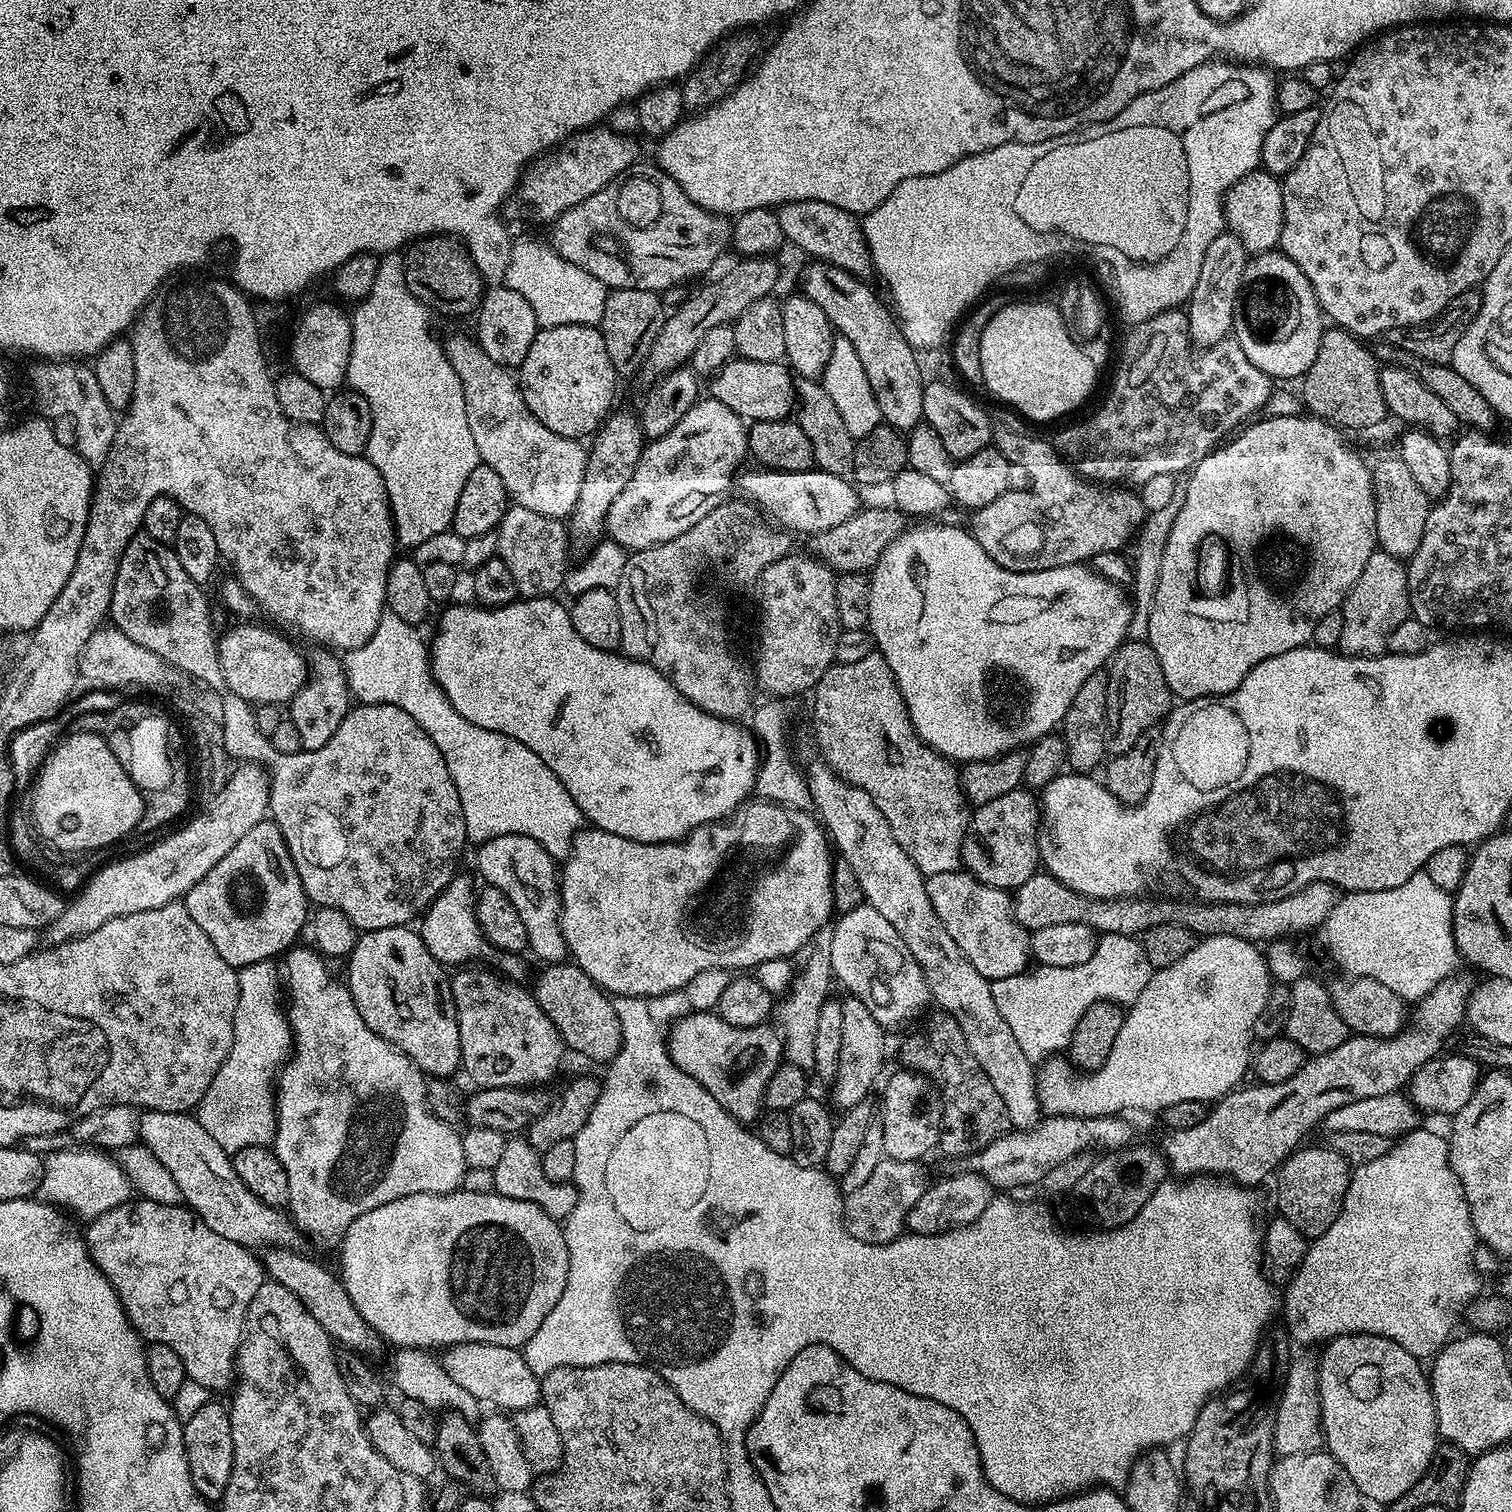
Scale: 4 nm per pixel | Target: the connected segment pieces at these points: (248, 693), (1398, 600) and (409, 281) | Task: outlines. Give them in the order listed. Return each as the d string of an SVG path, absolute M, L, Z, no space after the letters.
M236 622L232 629L219 637L219 655L221 664L222 678L225 679L225 689L231 695L247 700L249 705L259 706L262 704L278 704L287 705L293 698L294 694L298 694L298 690L302 690L302 686L308 681L308 665L309 661L303 656L290 641L284 636L279 636L275 632L277 629L263 628L260 624L252 624L256 622Z
M1377 550L1370 554L1358 582L1345 596L1342 605L1344 625L1339 651L1345 656L1383 656L1388 652L1390 633L1398 622L1409 619L1408 569L1405 561L1394 554Z
M443 234L417 239L407 249L404 256L404 281L414 298L428 305L429 309L437 313L449 312L452 316L471 317L479 309L486 291L480 271L468 257L467 251L455 239Z

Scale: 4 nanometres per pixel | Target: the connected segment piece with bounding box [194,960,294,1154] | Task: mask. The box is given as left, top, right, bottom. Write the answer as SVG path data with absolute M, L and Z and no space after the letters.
M263 960L239 969L240 997L232 1049L194 1109L196 1121L206 1126L206 1134L229 1154L246 1146L268 1146L276 1139L276 1077L294 1045L281 993L276 993L278 972L272 966L272 960Z

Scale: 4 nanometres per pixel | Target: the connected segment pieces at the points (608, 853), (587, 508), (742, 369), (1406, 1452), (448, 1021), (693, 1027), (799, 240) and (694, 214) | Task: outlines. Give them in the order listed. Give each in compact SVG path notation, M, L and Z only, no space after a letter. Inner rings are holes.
M757 799L756 804L745 802L727 820L706 823L695 828L690 835L683 840L672 841L670 843L638 843L626 838L618 838L618 834L610 834L601 828L585 826L576 833L572 843L572 852L568 859L563 861L559 869L560 878L560 933L562 934L568 953L587 976L591 978L605 992L613 997L618 996L661 996L667 992L679 992L683 990L694 978L694 974L700 973L707 968L727 968L729 970L756 970L766 962L779 960L781 958L795 957L792 948L799 950L796 946L796 916L752 916L752 912L760 912L760 896L768 896L768 892L800 892L800 884L808 884L808 876L812 872L825 872L832 874L834 867L833 849L830 847L829 837L822 827L819 819L809 811L785 807L780 803L769 802L766 799ZM800 828L799 843L792 850L788 848L786 842L782 842L788 834ZM744 852L752 852L756 858L766 860L766 868L759 870L750 876L756 886L750 888L750 894L744 902ZM716 903L720 903L720 908L724 912L716 912ZM712 928L720 932L716 944L712 944Z
M616 410L600 425L592 442L586 474L582 478L582 491L578 493L576 508L567 521L568 539L573 549L591 550L605 539L610 506L614 506L614 500L622 494L622 488L630 482L630 474L634 474L634 466L638 466L638 458L644 453L646 437L635 411Z
M733 358L723 364L710 377L712 383L711 399L720 400L722 406L730 406L745 422L757 420L786 420L793 415L794 401L797 399L794 376L787 363L754 362Z
M1370 1334L1334 1336L1323 1348L1324 1357L1318 1360L1323 1447L1344 1467L1365 1501L1377 1500L1390 1506L1426 1474L1436 1452L1436 1407L1429 1377L1425 1369L1424 1372L1420 1369L1421 1361L1406 1354L1406 1350L1402 1350L1398 1342L1390 1342L1390 1338Z
M405 926L357 935L356 945L346 957L346 964L346 983L354 998L354 1006L358 1006L362 1022L366 1022L374 1034L386 1038L394 1047L402 1050L429 1077L452 1078L456 1071L461 1071L460 1031L456 1021L456 1007L452 1001L452 981L434 954L426 950L419 931Z
M715 1011L689 1012L681 1016L668 1030L668 1053L676 1066L690 1078L694 1078L706 1091L714 1094L714 1102L718 1102L734 1119L745 1126L752 1126L761 1119L764 1108L764 1095L770 1078L780 1069L784 1060L784 1042L781 1033L775 1027L768 1028L767 1023L749 1028L730 1026Z
M790 202L775 209L778 226L782 226L785 241L796 248L801 248L813 261L833 264L835 268L846 270L852 276L868 278L873 275L872 255L864 237L861 221L830 202Z
M637 162L633 164L625 175L610 182L602 190L598 190L598 194L590 194L590 198L586 198L586 202L578 202L578 206L563 212L557 220L552 221L550 231L552 231L552 237L550 237L552 249L562 258L566 258L566 262L574 262L574 266L582 266L582 270L586 270L586 274L594 274L594 278L598 278L598 282L602 282L609 290L629 288L630 290L650 290L657 294L664 294L667 288L672 288L675 284L680 284L683 280L692 280L695 276L710 271L715 266L716 259L730 248L729 221L723 216L715 215L702 206L698 206L698 202L686 198L686 190L682 190L682 186L678 186L678 182L674 182L674 178L670 178L655 163Z

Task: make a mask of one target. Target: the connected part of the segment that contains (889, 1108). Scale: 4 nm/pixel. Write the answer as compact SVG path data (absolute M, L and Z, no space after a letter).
M899 1070L884 1084L884 1113L879 1113L878 1122L883 1130L884 1154L887 1159L901 1160L902 1162L923 1161L924 1155L931 1148L935 1149L940 1142L940 1130L944 1123L944 1101L940 1094L940 1089L921 1072L909 1072Z

